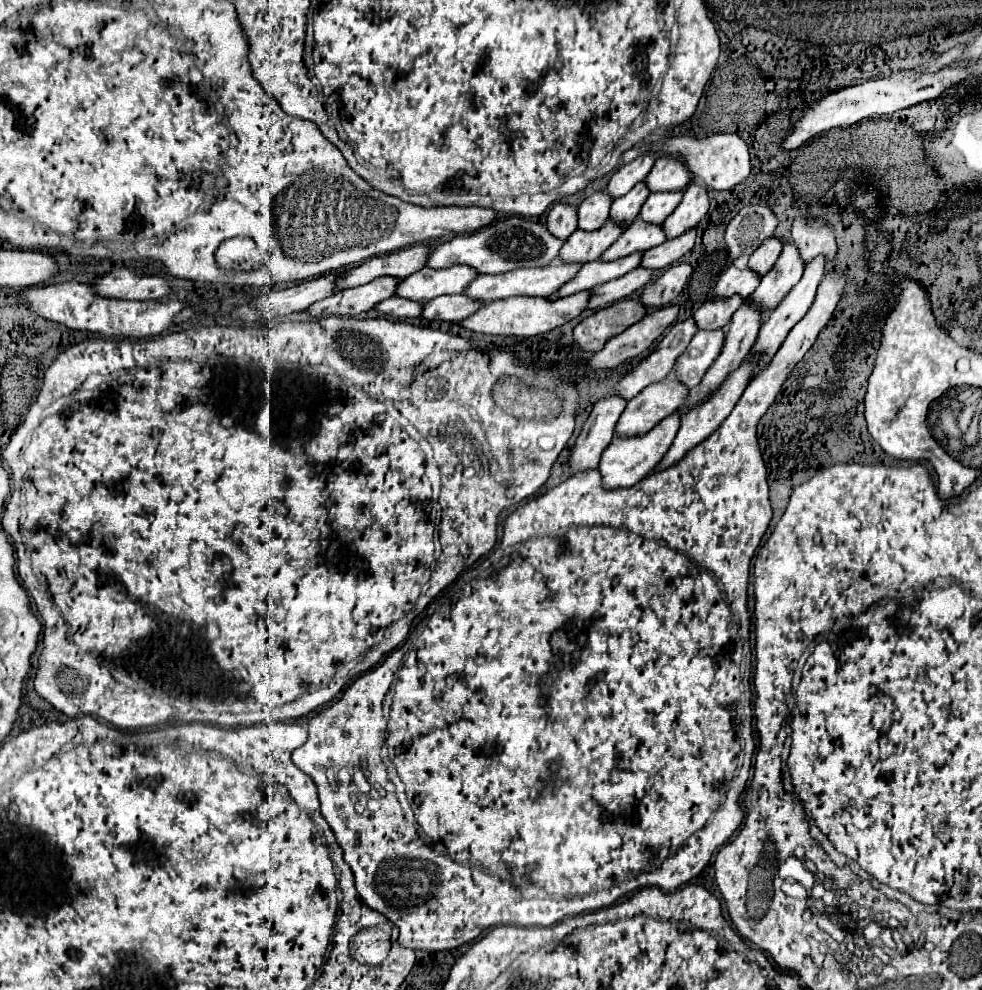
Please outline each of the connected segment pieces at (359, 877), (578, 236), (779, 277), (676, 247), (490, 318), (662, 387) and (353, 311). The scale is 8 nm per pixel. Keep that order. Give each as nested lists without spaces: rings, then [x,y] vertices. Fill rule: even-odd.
[[[829,272],[821,280],[811,310],[801,322],[795,324],[793,332],[789,332],[771,364],[755,380],[751,380],[721,428],[705,442],[695,446],[679,464],[643,478],[633,488],[617,490],[603,490],[599,470],[587,470],[567,478],[557,488],[531,498],[525,506],[507,516],[501,544],[443,590],[439,600],[433,604],[433,614],[423,616],[421,624],[409,634],[403,646],[392,651],[377,668],[359,676],[345,690],[341,700],[323,708],[309,720],[309,738],[293,752],[293,762],[317,784],[321,814],[329,822],[339,846],[343,848],[343,858],[353,870],[357,892],[369,908],[381,912],[399,926],[401,946],[427,952],[451,950],[479,938],[487,928],[493,926],[553,926],[565,916],[577,916],[611,906],[621,896],[629,896],[645,886],[657,886],[665,892],[673,892],[695,878],[709,864],[715,848],[723,846],[739,828],[745,813],[739,808],[737,800],[749,779],[756,743],[752,725],[752,667],[749,661],[752,650],[748,639],[741,640],[750,637],[746,633],[751,633],[751,628],[739,624],[735,618],[749,618],[749,566],[773,516],[769,506],[767,470],[757,444],[757,424],[773,404],[793,366],[807,354],[819,330],[829,322],[837,302],[841,300],[843,286],[843,272]],[[723,592],[729,596],[731,608],[727,608]],[[387,760],[393,760],[403,780],[403,788],[407,790],[407,798],[413,806],[413,822],[405,820],[405,812],[395,796],[395,786],[387,776]],[[440,841],[441,848],[432,846]]]
[[[605,222],[603,228],[595,232],[577,230],[565,240],[559,252],[559,258],[563,262],[573,262],[573,264],[585,264],[585,262],[599,260],[599,256],[619,238],[621,232],[623,228],[613,222]]]
[[[785,242],[775,268],[761,278],[761,284],[747,298],[747,304],[753,304],[763,312],[777,308],[779,302],[789,294],[789,290],[801,280],[801,274],[803,264],[799,258],[799,250],[795,248],[795,244]]]
[[[689,230],[687,236],[667,240],[661,246],[655,246],[655,248],[643,252],[639,266],[647,268],[647,270],[663,270],[663,268],[679,262],[679,258],[685,252],[689,252],[693,248],[693,244],[695,244],[695,230]]]
[[[577,292],[567,298],[559,298],[555,302],[547,298],[535,298],[535,296],[515,296],[515,298],[503,298],[503,300],[493,300],[493,302],[483,302],[479,310],[473,316],[467,316],[459,324],[471,332],[479,334],[501,334],[501,336],[537,336],[549,330],[555,330],[563,326],[565,322],[577,318],[587,302],[591,292]]]
[[[673,378],[647,386],[639,396],[627,402],[617,420],[615,434],[619,438],[647,434],[659,420],[663,420],[663,416],[675,412],[685,402],[685,396],[687,388]]]
[[[391,276],[375,278],[371,284],[363,284],[357,288],[341,290],[329,298],[323,298],[307,308],[311,318],[325,318],[325,316],[359,316],[361,312],[371,310],[385,298],[395,294],[399,280]]]

